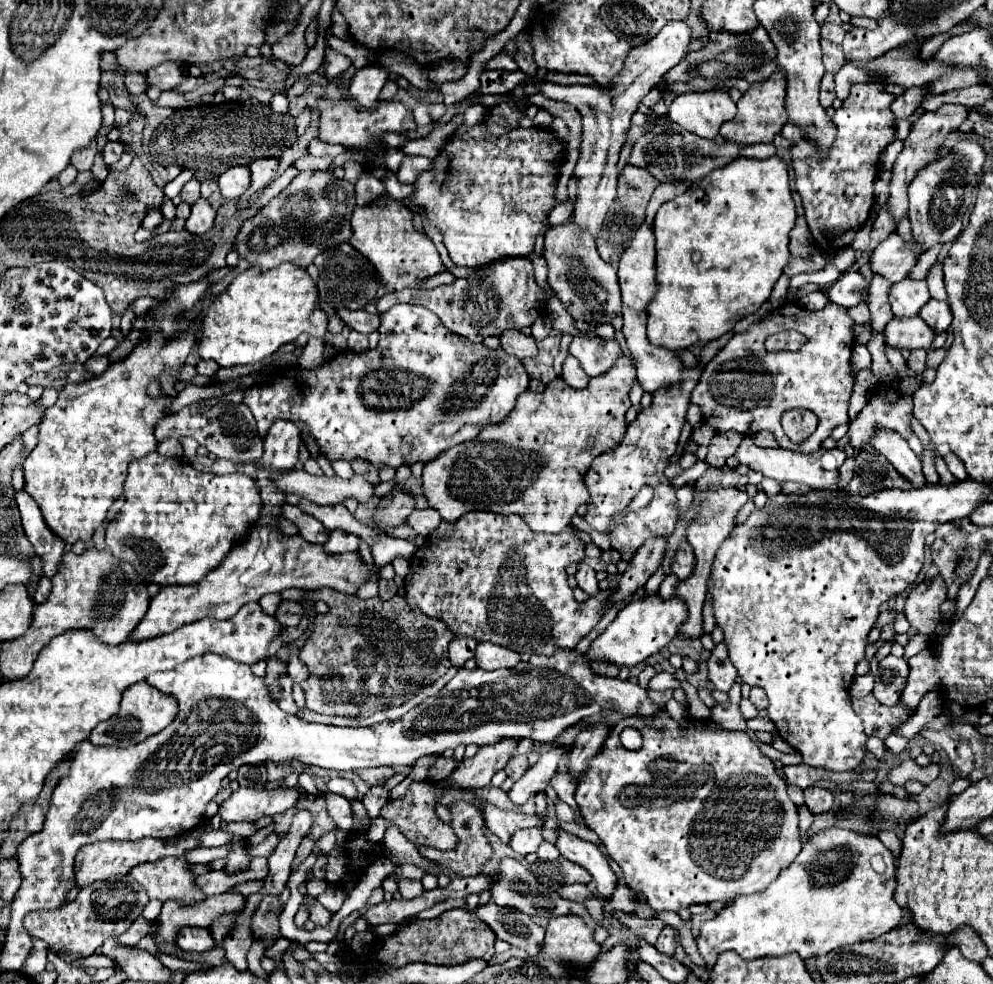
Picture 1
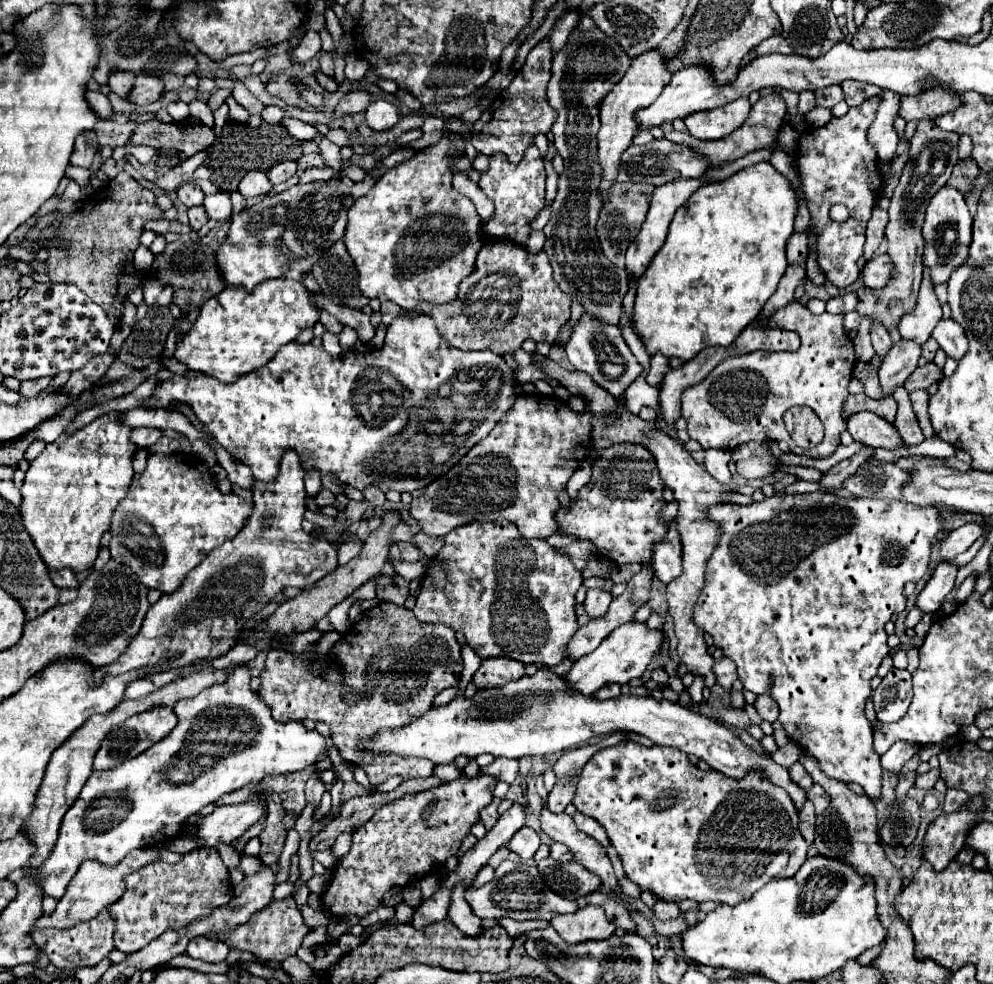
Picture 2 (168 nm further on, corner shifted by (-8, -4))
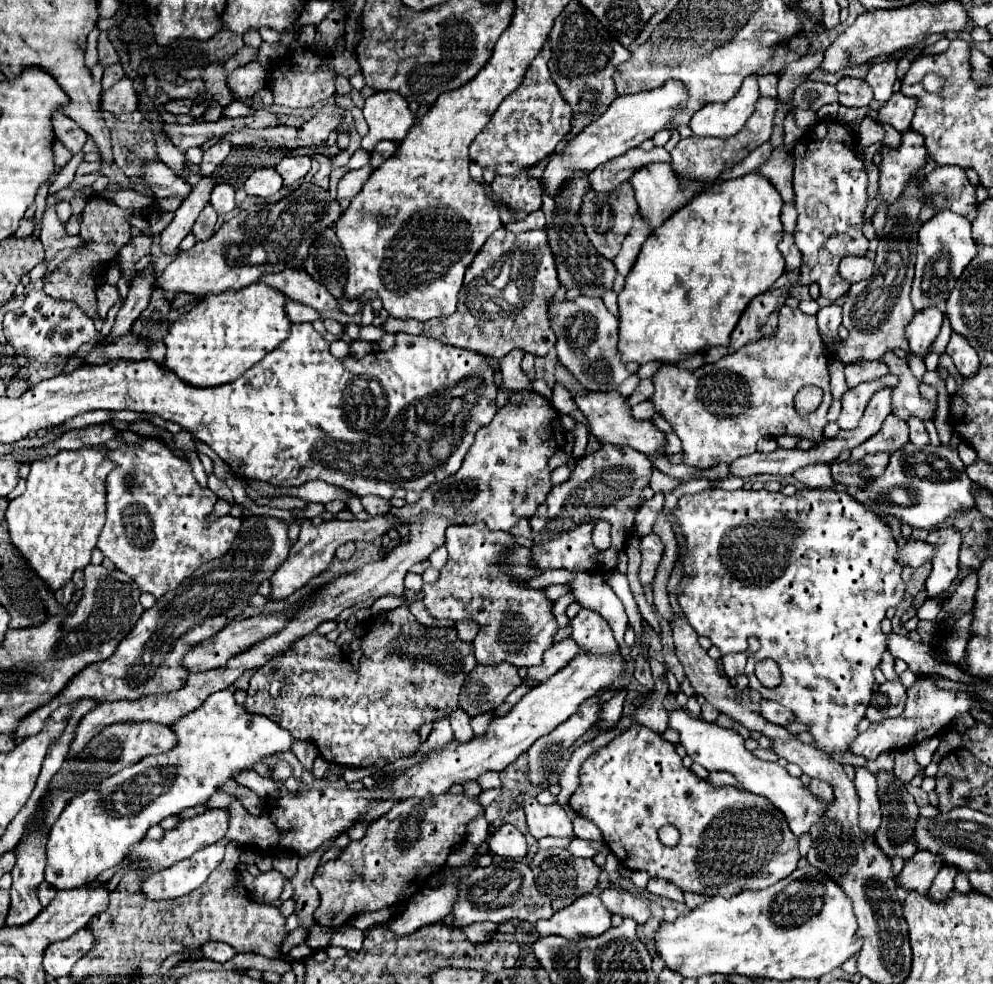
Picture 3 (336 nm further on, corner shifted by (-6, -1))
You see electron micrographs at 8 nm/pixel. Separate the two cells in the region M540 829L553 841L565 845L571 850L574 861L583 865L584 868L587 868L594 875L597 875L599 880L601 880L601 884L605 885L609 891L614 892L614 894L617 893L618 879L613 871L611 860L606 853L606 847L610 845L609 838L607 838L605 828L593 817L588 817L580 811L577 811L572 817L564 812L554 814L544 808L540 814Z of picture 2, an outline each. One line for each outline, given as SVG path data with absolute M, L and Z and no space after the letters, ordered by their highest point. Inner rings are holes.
M544 808L540 814L540 829L542 829L549 838L553 839L553 841L565 845L571 850L574 861L583 865L584 868L587 868L587 870L594 873L594 875L597 875L599 880L601 880L601 884L605 885L609 891L614 892L614 894L617 893L618 879L613 871L611 860L606 853L606 847L599 845L599 843L595 841L593 837L588 836L587 833L579 831L571 816L564 812L560 814L550 813L550 810Z
M577 811L572 818L579 831L587 833L588 836L593 837L603 847L610 845L605 828L593 819L593 817L588 817L584 813Z

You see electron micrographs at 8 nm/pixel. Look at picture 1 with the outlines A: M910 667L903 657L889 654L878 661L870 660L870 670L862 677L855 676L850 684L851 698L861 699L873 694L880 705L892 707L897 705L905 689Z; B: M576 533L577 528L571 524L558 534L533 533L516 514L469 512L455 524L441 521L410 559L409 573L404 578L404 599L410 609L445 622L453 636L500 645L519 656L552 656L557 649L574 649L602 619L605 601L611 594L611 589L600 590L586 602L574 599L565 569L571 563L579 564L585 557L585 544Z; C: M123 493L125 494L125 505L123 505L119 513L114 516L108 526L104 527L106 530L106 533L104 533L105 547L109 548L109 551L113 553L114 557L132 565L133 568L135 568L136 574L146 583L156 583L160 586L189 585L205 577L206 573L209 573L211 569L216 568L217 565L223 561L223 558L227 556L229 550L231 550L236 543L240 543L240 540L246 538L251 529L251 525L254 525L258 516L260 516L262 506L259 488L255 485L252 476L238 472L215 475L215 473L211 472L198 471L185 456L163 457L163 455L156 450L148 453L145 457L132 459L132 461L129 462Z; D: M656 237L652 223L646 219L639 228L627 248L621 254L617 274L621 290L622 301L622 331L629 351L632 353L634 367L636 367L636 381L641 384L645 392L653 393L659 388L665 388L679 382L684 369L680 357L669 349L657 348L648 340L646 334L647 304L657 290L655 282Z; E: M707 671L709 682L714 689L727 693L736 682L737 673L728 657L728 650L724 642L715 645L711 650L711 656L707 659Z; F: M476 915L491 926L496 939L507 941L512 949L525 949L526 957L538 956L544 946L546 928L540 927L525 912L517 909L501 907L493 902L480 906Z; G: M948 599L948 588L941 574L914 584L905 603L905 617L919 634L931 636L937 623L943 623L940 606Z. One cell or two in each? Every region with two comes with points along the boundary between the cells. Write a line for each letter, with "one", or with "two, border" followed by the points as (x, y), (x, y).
A: two, border (878, 663), (873, 676), (872, 693)
B: one
C: one
D: one
E: one
F: one
G: one

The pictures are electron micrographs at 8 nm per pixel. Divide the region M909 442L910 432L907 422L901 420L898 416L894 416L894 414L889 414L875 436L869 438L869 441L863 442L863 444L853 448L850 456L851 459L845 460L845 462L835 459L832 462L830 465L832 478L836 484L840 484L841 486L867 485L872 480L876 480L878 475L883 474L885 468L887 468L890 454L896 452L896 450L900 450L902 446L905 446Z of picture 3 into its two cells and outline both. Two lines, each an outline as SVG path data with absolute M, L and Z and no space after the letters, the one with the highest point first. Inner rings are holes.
M889 414L888 418L883 421L879 432L869 438L869 441L853 448L850 457L853 460L861 460L868 454L886 453L890 455L909 442L910 432L907 422L894 414Z
M886 453L868 454L861 460L848 459L845 462L835 459L832 462L831 473L834 482L841 486L864 486L872 480L876 480L878 475L883 474L890 455Z

